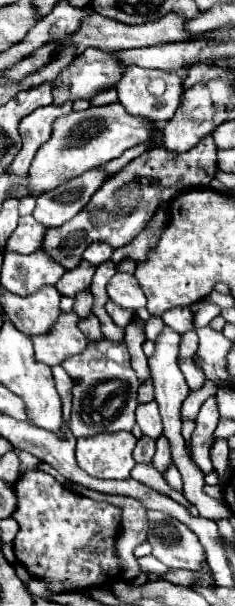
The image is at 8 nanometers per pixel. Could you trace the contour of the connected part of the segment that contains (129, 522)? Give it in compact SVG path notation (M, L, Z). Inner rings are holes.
M73 486L73 490L81 496L93 498L93 500L105 500L109 504L121 506L123 508L123 532L117 538L117 556L121 560L121 568L123 568L123 578L125 580L133 580L141 574L137 558L133 554L133 550L147 542L147 534L149 534L149 522L147 522L147 508L135 500L135 498L127 498L127 496L117 496L117 494L103 494L103 492L95 492L83 486Z

